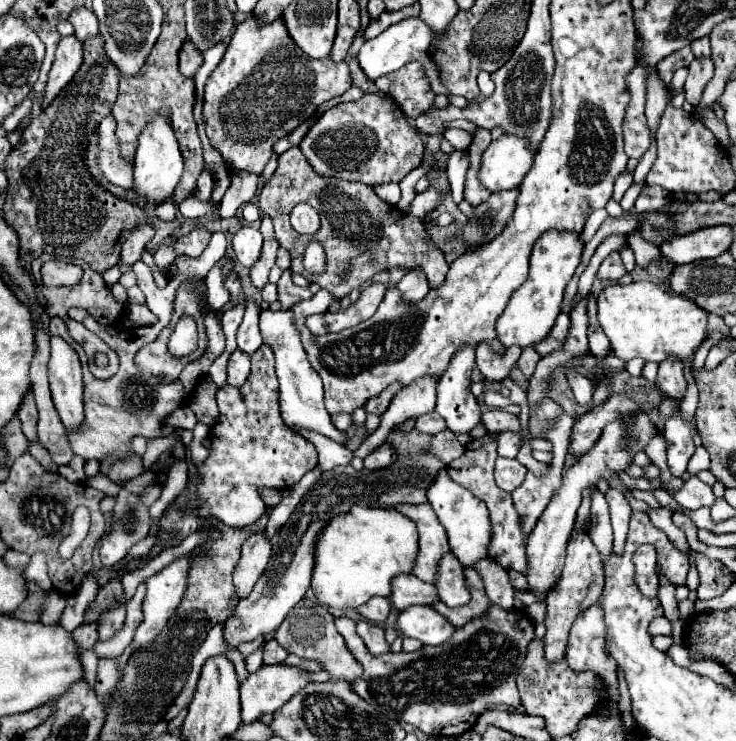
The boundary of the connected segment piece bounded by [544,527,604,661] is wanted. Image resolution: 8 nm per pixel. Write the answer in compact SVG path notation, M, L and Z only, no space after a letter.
M576 529L568 541L568 555L564 569L554 585L554 589L548 591L546 595L546 605L548 605L548 615L546 615L546 659L548 661L560 661L566 653L566 643L570 635L572 623L578 619L578 615L588 609L592 603L596 603L602 595L602 583L604 583L604 565L600 559L598 549L594 547L588 529Z

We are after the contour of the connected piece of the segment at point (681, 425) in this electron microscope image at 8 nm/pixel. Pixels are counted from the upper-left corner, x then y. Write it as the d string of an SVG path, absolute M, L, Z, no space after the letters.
M672 415L666 421L666 429L664 429L664 439L672 443L672 447L668 447L668 467L670 473L674 477L680 477L686 467L690 457L694 455L696 447L692 441L692 433L696 431L696 423L694 421L684 421L682 415Z

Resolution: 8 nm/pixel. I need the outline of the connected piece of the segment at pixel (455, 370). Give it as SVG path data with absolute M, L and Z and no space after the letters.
M466 345L450 363L436 389L436 413L444 417L452 433L470 433L480 423L480 405L470 391L470 373L474 369L474 347Z

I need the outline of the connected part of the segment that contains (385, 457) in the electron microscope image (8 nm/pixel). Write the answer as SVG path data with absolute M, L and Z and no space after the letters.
M384 443L384 445L380 445L378 449L374 449L372 453L368 453L366 457L364 457L364 467L368 467L368 469L380 469L380 467L388 467L396 457L396 451L394 451L394 447L390 445L390 443Z

